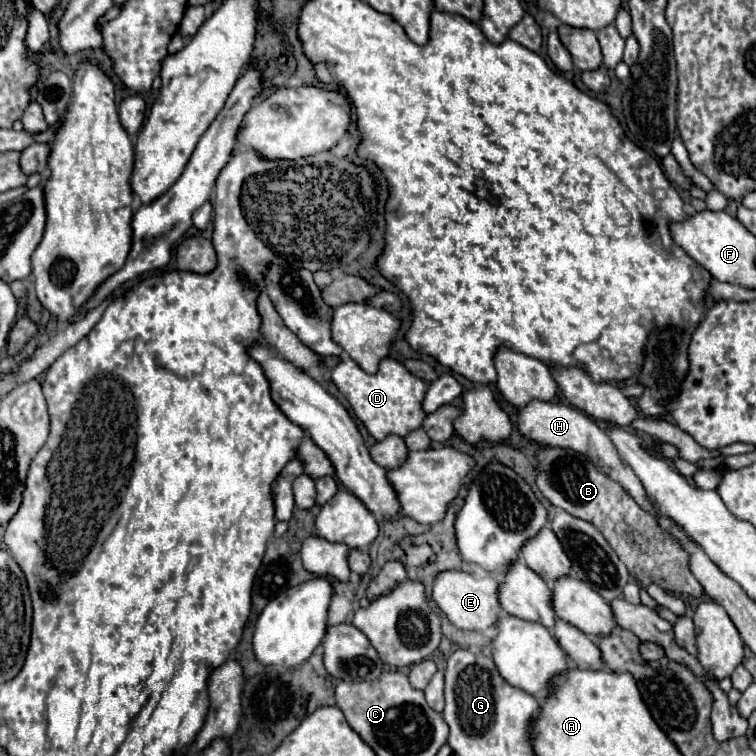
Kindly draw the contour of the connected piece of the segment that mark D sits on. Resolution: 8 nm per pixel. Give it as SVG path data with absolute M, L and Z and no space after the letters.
M344 353L340 355L340 365L332 369L332 381L340 389L340 393L348 399L358 419L364 421L368 433L376 441L382 441L388 435L406 437L412 429L420 429L422 421L426 419L422 401L424 393L428 391L428 383L412 375L400 361L392 357L386 357L380 363L376 375L368 375L364 373L364 369L360 369L360 365L356 365L356 361L352 361L352 357Z

